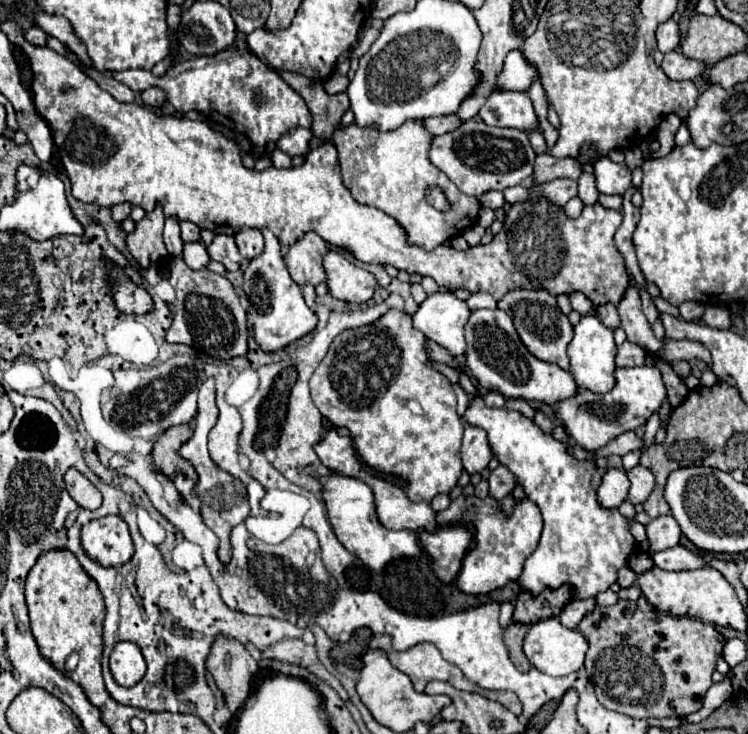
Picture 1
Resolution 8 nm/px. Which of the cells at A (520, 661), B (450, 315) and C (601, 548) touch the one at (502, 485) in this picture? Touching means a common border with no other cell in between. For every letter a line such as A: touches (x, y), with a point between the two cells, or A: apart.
A: apart
B: apart
C: touches (510, 471)

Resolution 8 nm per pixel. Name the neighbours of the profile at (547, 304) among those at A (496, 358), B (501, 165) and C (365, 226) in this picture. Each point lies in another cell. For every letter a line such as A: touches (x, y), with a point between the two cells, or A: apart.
A: touches (524, 344)
B: apart
C: touches (528, 287)

